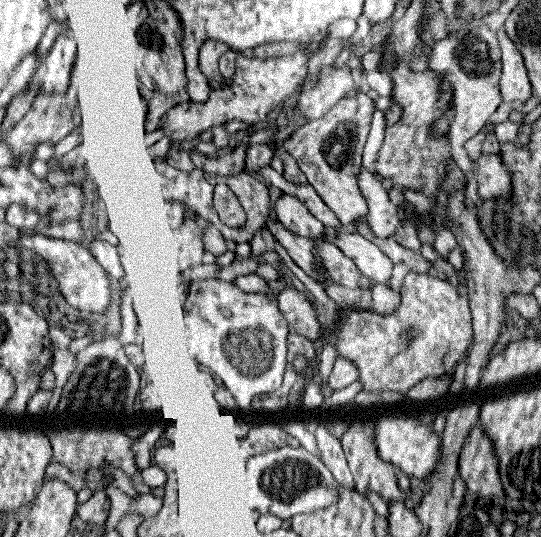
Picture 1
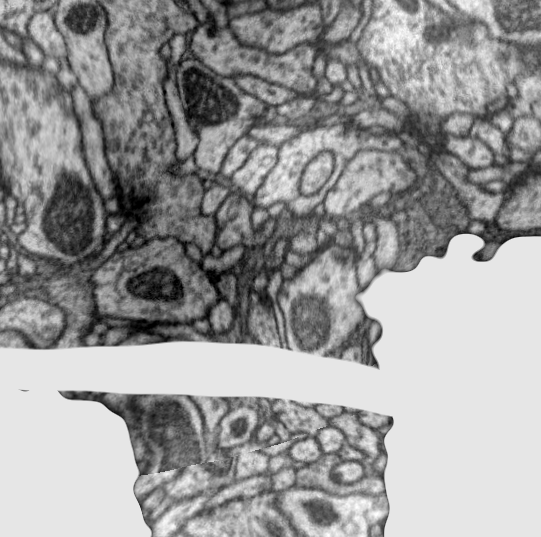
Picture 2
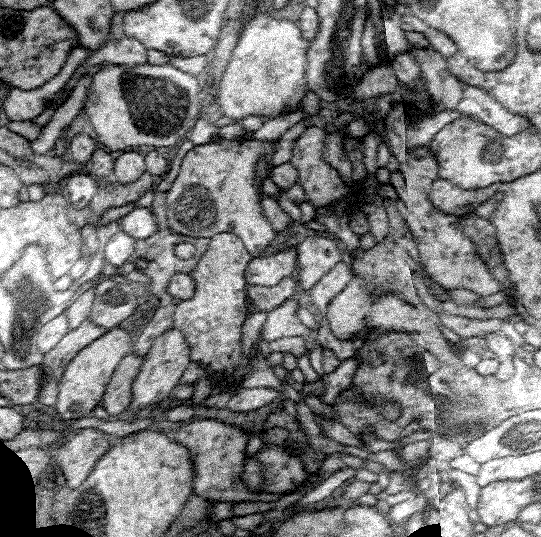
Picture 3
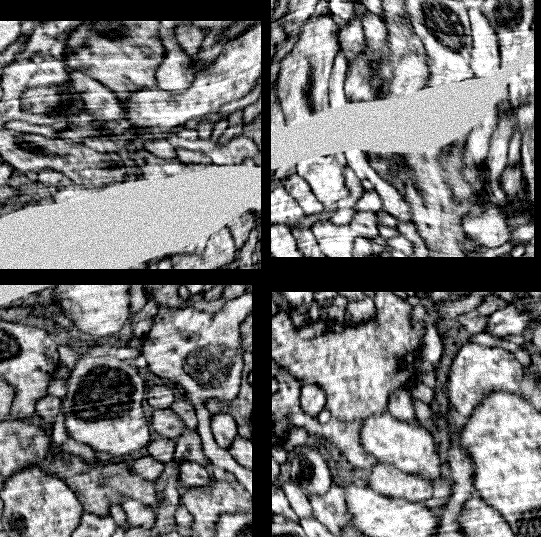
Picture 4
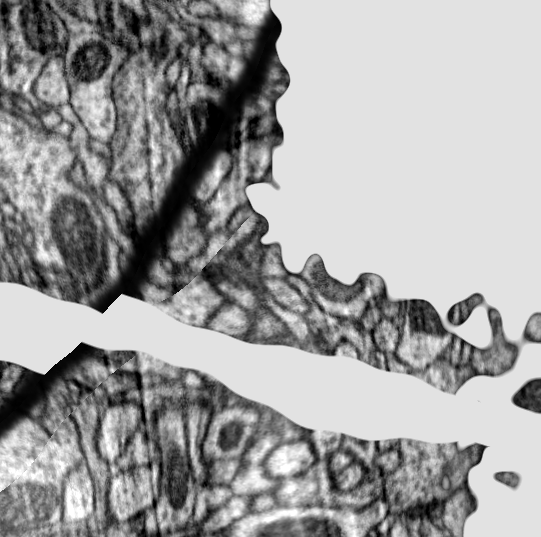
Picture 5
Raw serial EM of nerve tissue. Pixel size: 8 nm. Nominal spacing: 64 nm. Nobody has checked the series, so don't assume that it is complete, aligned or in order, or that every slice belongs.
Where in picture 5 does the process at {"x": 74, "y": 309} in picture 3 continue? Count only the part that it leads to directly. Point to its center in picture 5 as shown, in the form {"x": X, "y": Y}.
{"x": 253, "y": 482}

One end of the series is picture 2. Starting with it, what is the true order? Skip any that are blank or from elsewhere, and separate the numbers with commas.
2, 5, 1, 4, 3

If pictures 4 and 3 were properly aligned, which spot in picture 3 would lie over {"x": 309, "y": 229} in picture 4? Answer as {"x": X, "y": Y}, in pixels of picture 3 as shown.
{"x": 298, "y": 289}

